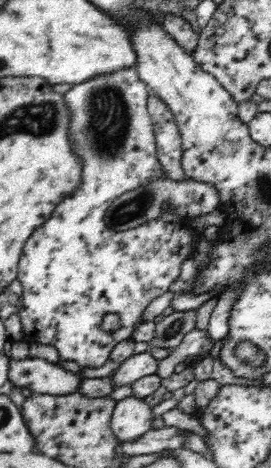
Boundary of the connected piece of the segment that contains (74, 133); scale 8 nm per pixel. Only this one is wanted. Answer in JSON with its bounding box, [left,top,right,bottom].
[16,66,198,367]

